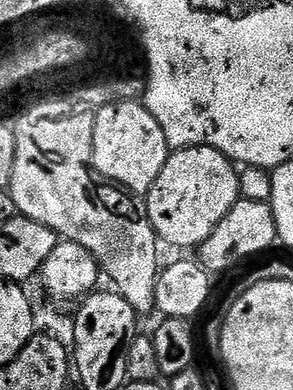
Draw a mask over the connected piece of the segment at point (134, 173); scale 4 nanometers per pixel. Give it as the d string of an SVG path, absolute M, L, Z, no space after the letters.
M139 100L102 106L95 109L94 115L92 167L97 177L127 188L137 198L147 197L170 155L166 134L162 134L158 118L154 118L154 114L150 114L147 106Z

